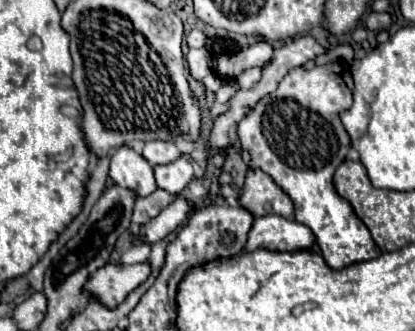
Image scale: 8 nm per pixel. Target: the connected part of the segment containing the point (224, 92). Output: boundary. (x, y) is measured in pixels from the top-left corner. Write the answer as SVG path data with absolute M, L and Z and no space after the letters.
M222 81L221 87L215 92L215 102L226 103L239 89L239 84L235 81Z

